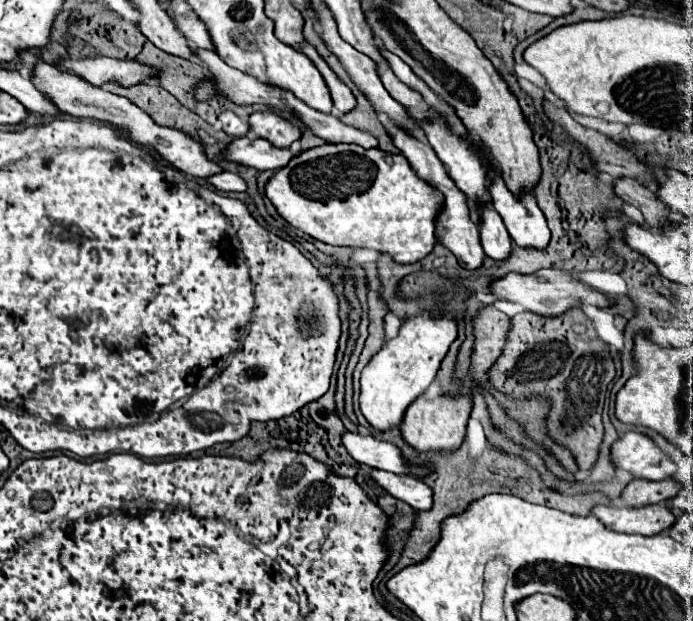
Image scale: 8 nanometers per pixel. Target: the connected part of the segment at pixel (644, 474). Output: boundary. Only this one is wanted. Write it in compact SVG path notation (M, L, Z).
M626 432L620 436L612 444L610 454L614 468L628 470L634 478L664 480L676 472L676 464L640 432Z

